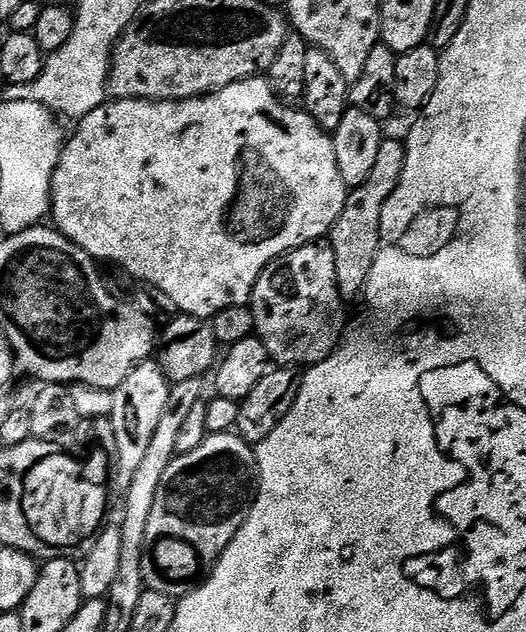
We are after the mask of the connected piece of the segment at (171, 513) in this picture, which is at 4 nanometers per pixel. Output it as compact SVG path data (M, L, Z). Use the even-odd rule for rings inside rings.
M236 431L214 432L206 435L205 441L195 450L174 455L167 466L167 474L148 523L148 547L151 549L151 564L158 568L173 584L196 586L213 572L223 550L239 534L247 522L257 500L259 473L257 471L257 449Z

